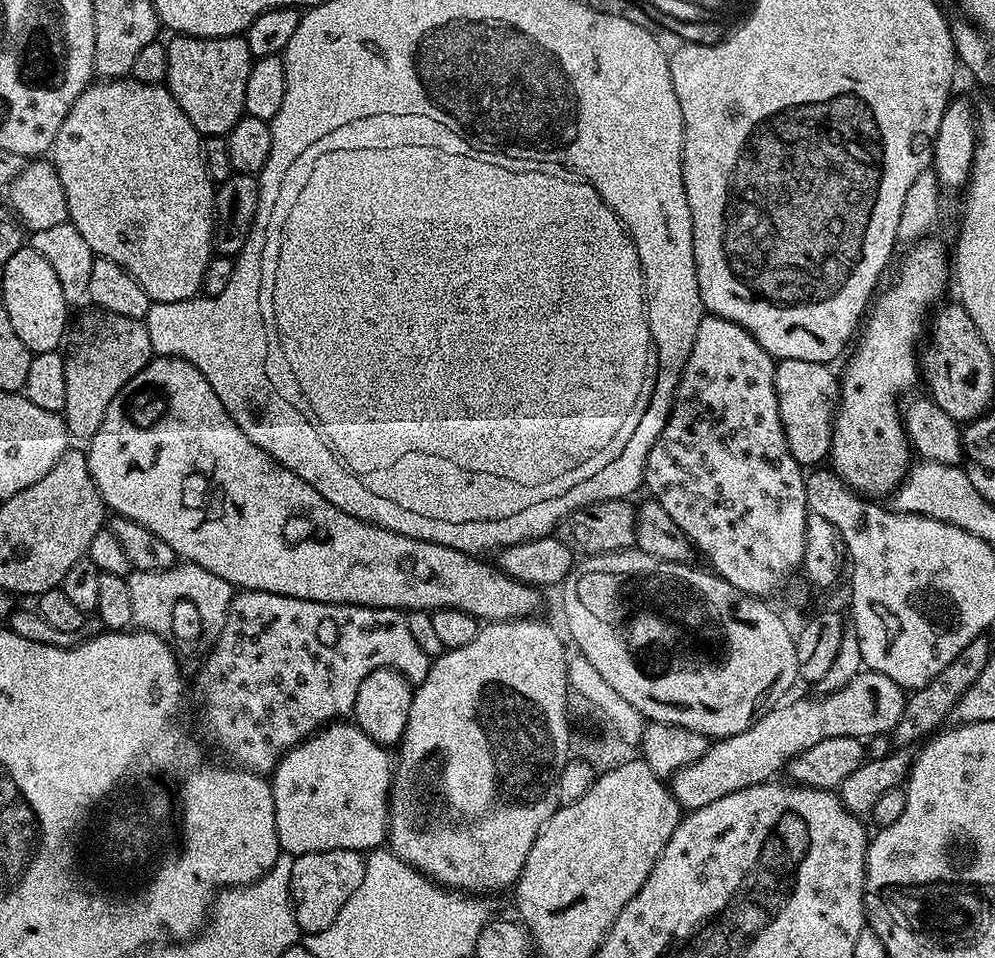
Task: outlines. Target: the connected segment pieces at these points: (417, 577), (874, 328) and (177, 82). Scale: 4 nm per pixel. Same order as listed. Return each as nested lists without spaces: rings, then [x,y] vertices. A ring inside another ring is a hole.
[[[156,356],[147,364],[141,372],[134,374],[118,394],[114,394],[114,402],[106,406],[106,418],[102,418],[102,426],[95,432],[92,439],[87,441],[86,455],[90,474],[102,494],[105,505],[115,515],[124,516],[127,520],[138,522],[146,526],[166,546],[175,550],[177,557],[181,561],[189,564],[202,566],[210,574],[218,574],[218,578],[226,578],[233,589],[247,590],[249,592],[269,592],[270,594],[282,594],[290,598],[302,598],[303,600],[313,600],[323,604],[357,604],[367,608],[394,608],[409,612],[430,612],[434,613],[440,608],[453,608],[462,610],[466,614],[476,617],[480,622],[495,622],[498,620],[523,620],[537,615],[540,608],[540,596],[535,587],[530,584],[523,584],[514,578],[510,578],[505,572],[500,571],[499,567],[483,564],[483,559],[475,555],[459,552],[450,546],[442,546],[434,542],[426,542],[418,538],[410,538],[406,534],[398,534],[394,530],[384,528],[381,524],[371,524],[365,520],[354,518],[346,514],[346,510],[338,510],[310,482],[302,482],[298,474],[286,470],[271,456],[267,456],[261,448],[254,446],[242,430],[238,430],[238,422],[226,414],[226,406],[218,402],[218,394],[210,390],[210,382],[202,378],[202,370],[198,370],[190,362],[186,362],[177,356]]]
[[[932,239],[917,240],[911,245],[907,251],[909,253],[896,272],[896,284],[890,285],[884,293],[881,291],[875,297],[863,321],[862,331],[851,349],[852,357],[850,357],[851,352],[847,357],[849,360],[844,368],[844,376],[842,372],[839,377],[840,403],[836,406],[836,419],[832,422],[830,467],[844,485],[865,498],[891,497],[903,483],[914,460],[908,436],[904,433],[904,421],[900,419],[900,408],[898,400],[896,404],[896,396],[903,397],[911,393],[915,389],[912,387],[918,384],[920,335],[923,334],[924,328],[926,332],[926,321],[934,306],[939,305],[945,299],[944,291],[950,288],[949,249],[947,252],[942,241]]]
[[[176,34],[171,39],[166,44],[168,91],[201,137],[227,137],[228,131],[245,115],[246,78],[250,78],[254,59],[250,46],[243,35],[198,38]]]

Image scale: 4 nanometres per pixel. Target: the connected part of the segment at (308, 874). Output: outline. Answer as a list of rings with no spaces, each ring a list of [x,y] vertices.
[[[352,850],[312,851],[297,856],[291,866],[291,894],[296,925],[301,933],[321,933],[334,922],[365,874],[365,855]]]

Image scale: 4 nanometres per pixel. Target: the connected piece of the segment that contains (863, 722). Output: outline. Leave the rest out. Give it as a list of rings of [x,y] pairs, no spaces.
[[[862,670],[857,676],[850,678],[846,686],[813,697],[813,700],[789,699],[787,702],[777,704],[764,716],[759,716],[746,730],[733,736],[713,739],[709,743],[706,754],[702,754],[698,762],[690,762],[690,766],[682,766],[678,771],[673,772],[670,777],[670,787],[672,796],[679,802],[681,809],[691,810],[710,806],[710,802],[718,802],[718,798],[726,798],[726,794],[746,790],[755,784],[767,784],[775,777],[772,776],[775,772],[783,773],[795,756],[810,750],[810,746],[814,746],[817,742],[826,742],[826,738],[864,740],[874,735],[889,735],[902,718],[906,692],[893,680],[886,678],[886,674]]]

